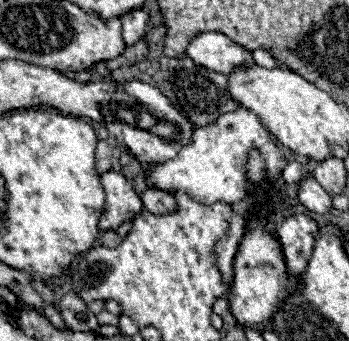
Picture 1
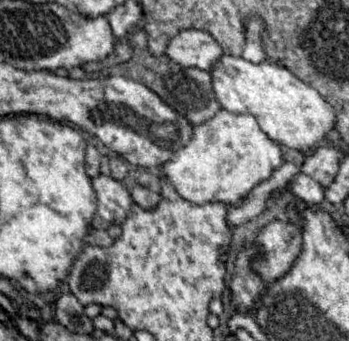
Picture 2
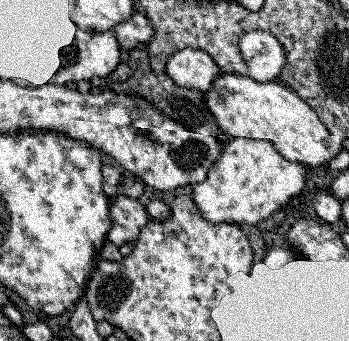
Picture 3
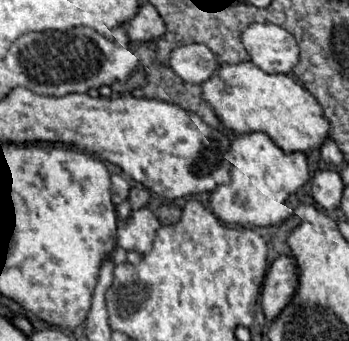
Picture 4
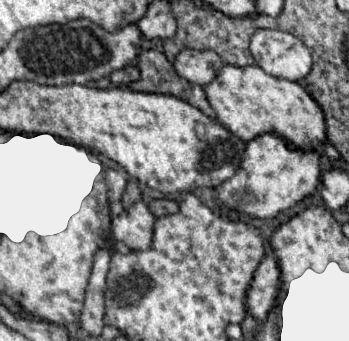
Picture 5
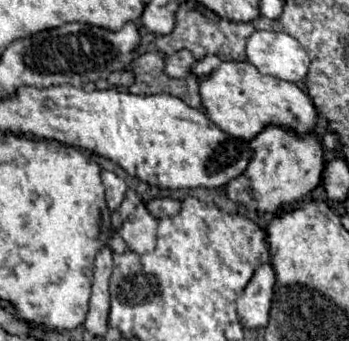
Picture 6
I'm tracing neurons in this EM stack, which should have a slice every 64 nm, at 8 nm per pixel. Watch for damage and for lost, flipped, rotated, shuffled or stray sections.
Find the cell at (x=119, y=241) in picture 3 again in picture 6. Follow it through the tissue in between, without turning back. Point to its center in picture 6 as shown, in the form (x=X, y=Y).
(x=139, y=231)

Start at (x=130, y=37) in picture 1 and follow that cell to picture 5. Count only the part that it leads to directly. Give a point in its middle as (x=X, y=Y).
(x=159, y=24)

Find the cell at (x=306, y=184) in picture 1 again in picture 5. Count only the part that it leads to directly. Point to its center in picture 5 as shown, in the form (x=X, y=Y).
(x=337, y=188)

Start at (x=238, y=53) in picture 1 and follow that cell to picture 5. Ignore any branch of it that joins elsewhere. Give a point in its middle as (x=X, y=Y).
(x=201, y=68)

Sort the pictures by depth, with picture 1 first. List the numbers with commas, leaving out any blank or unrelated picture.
1, 2, 3, 4, 5, 6

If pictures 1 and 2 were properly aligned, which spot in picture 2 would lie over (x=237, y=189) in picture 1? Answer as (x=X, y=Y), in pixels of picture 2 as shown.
(x=227, y=189)

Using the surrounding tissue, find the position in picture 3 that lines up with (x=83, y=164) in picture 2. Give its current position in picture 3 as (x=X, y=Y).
(x=100, y=182)

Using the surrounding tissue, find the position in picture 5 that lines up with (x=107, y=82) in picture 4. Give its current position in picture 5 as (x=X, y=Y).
(x=105, y=77)

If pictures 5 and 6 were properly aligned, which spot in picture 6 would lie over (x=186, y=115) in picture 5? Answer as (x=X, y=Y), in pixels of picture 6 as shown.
(x=185, y=116)

